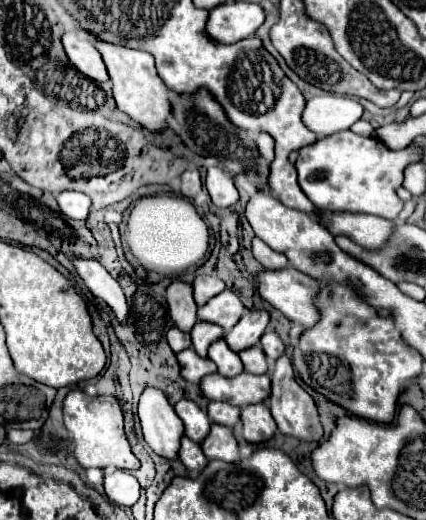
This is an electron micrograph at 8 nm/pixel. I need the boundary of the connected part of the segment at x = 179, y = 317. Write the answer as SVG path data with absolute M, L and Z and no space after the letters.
M173 281L167 287L167 303L173 323L189 333L197 321L197 303L193 299L193 287L183 281Z

